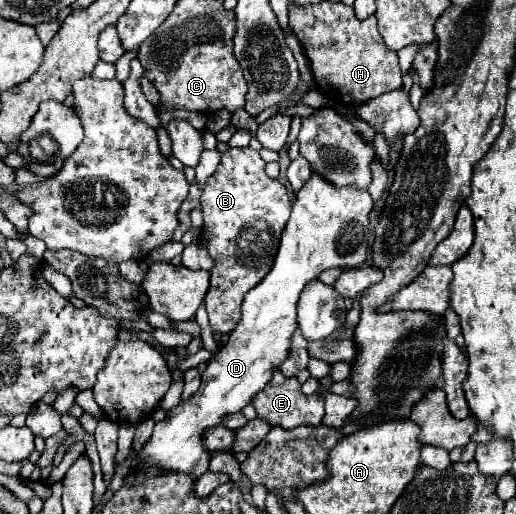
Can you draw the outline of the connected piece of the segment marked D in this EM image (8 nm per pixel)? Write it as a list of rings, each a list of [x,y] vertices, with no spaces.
[[[313,174],[309,178],[309,182],[295,196],[291,218],[289,218],[289,222],[283,230],[279,252],[277,252],[273,268],[269,270],[269,274],[255,288],[251,288],[251,292],[243,300],[241,320],[239,320],[237,328],[231,332],[227,344],[223,344],[221,350],[207,362],[207,370],[201,376],[199,390],[187,402],[181,402],[179,406],[175,406],[165,416],[163,422],[155,424],[153,436],[143,446],[143,450],[137,454],[137,464],[133,466],[133,470],[153,468],[155,474],[179,472],[179,474],[189,474],[195,480],[205,474],[205,470],[209,468],[211,452],[201,442],[203,432],[207,428],[219,426],[221,420],[227,414],[241,412],[241,408],[251,404],[253,396],[267,386],[273,372],[285,362],[285,358],[291,350],[291,336],[297,328],[297,320],[295,320],[297,302],[299,302],[299,296],[301,296],[303,288],[309,282],[317,280],[323,270],[329,270],[329,268],[349,270],[349,268],[357,268],[357,266],[363,264],[363,260],[367,256],[367,248],[369,248],[369,234],[371,234],[369,232],[369,212],[371,212],[371,208],[373,208],[373,200],[371,200],[367,190],[359,190],[359,188],[353,188],[353,186],[335,188],[333,184],[329,184],[327,180],[323,180],[317,174]]]

